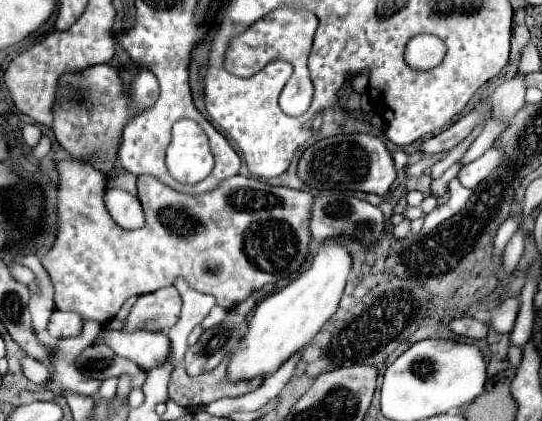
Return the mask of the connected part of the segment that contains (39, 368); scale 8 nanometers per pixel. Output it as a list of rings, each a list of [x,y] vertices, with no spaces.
[[[27,357],[27,369],[25,369],[25,375],[27,375],[33,383],[37,383],[37,385],[47,385],[47,381],[51,379],[49,369],[47,369],[43,363],[39,363],[39,361],[31,359],[31,357]]]

